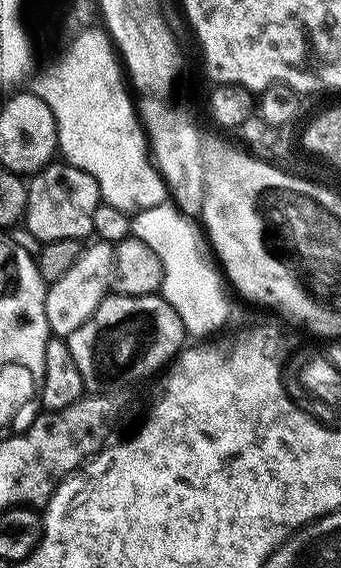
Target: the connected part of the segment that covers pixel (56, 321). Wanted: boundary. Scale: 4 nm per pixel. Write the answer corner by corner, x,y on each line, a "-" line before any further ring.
99,239
93,240
92,246
85,248
81,252
80,258
62,275
62,279
51,282
48,285
46,295
46,323
49,330
57,338
67,339
94,311
104,302
104,298
109,296
110,286
114,281
114,266
116,264
116,250
109,242

